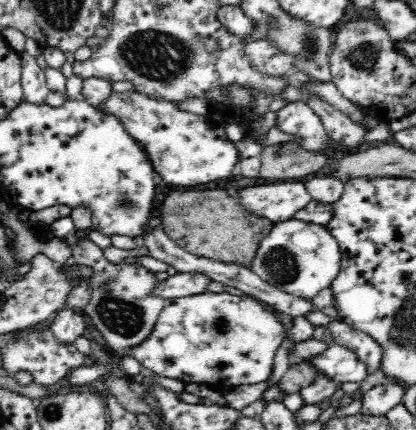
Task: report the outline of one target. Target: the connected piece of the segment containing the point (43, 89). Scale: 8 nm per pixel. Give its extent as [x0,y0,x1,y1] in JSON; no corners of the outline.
[19,52,51,104]

